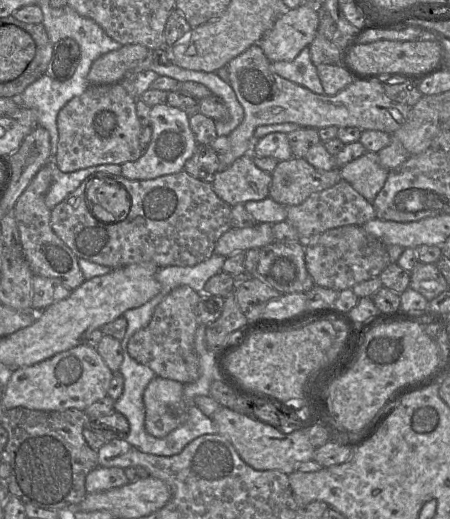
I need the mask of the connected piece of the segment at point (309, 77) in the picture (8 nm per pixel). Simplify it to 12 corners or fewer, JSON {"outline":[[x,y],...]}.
{"outline":[[309,47],[292,61],[272,63],[279,76],[324,94]]}

